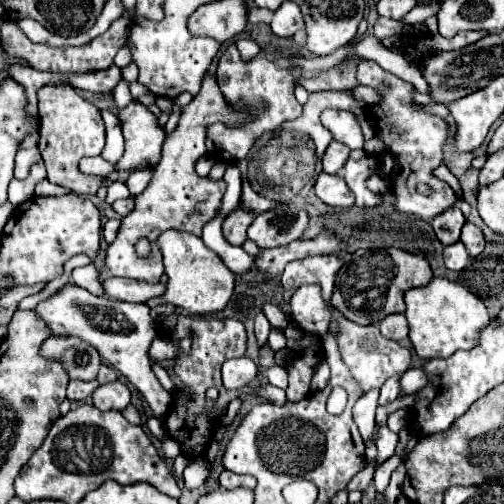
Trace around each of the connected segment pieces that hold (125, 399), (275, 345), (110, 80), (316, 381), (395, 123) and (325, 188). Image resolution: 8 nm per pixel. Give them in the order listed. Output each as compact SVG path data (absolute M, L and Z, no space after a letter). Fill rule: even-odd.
M114 381L114 383L106 383L100 385L94 393L92 393L92 405L98 407L100 411L122 411L124 407L130 405L130 391L124 383Z
M272 327L269 333L267 342L269 346L271 347L271 349L274 352L276 352L276 351L286 348L287 339L284 336L284 334L276 330L273 330L273 327Z
M110 65L106 71L74 75L74 79L70 79L70 83L74 83L76 89L84 89L84 91L92 91L92 93L112 91L118 81L120 81L120 67L116 67L116 65Z
M324 361L322 367L316 367L316 371L314 371L314 375L312 375L312 385L310 385L310 389L312 389L312 391L324 389L324 387L328 385L328 379L330 379L330 369L328 369L328 365L326 365L326 361Z
M362 59L356 65L356 79L360 85L368 85L374 89L382 89L382 83L390 87L388 95L382 95L382 101L378 107L378 119L376 125L380 129L386 129L386 133L376 133L376 137L384 143L384 149L394 159L394 171L392 171L392 193L394 193L394 209L406 215L414 215L422 221L432 221L436 215L446 211L452 203L456 203L456 195L452 187L440 179L434 177L434 169L444 163L444 145L450 133L448 123L442 117L432 117L424 111L422 105L414 99L414 85L398 79L396 75L384 71L378 63ZM416 183L428 183L432 187L432 195L424 197L416 191Z
M320 173L314 183L316 195L332 207L350 207L354 205L354 193L348 189L346 181L338 175L328 175Z

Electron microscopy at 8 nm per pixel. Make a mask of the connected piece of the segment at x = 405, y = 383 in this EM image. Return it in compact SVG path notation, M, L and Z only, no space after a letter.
M412 367L412 369L408 369L408 371L402 375L400 385L402 385L404 393L412 395L414 391L418 391L418 387L426 385L426 375L422 375L420 369L414 369L414 367Z

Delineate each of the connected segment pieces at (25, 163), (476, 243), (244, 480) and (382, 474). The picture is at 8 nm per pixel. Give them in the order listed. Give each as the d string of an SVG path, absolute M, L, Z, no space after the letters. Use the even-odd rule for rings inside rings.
M38 147L18 151L18 155L15 157L14 177L20 180L25 179L29 175L32 165L39 160L41 160L41 154Z
M466 221L466 225L462 227L462 237L460 237L460 241L466 245L466 249L468 249L468 253L470 253L472 257L478 257L478 255L484 251L484 235L482 235L482 231L480 231L476 225L468 223L468 221Z
M222 471L220 485L224 489L238 489L238 487L254 489L256 487L256 479L250 477L250 475L236 475L236 473L230 473L230 471Z
M392 455L390 459L386 459L384 463L380 463L376 469L374 469L374 485L376 485L376 491L382 493L390 481L390 473L402 463L402 457L400 455Z

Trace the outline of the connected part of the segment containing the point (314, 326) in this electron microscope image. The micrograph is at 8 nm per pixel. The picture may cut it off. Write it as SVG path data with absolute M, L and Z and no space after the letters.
M302 285L290 299L292 319L310 335L328 331L330 311L326 309L318 285Z

